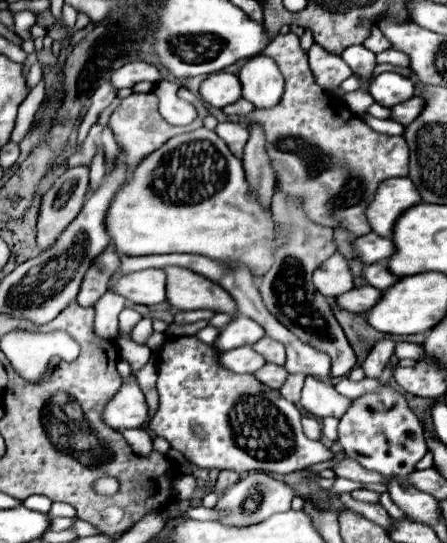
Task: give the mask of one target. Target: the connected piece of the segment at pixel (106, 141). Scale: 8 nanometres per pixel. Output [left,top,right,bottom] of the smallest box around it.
[102,125,118,167]

